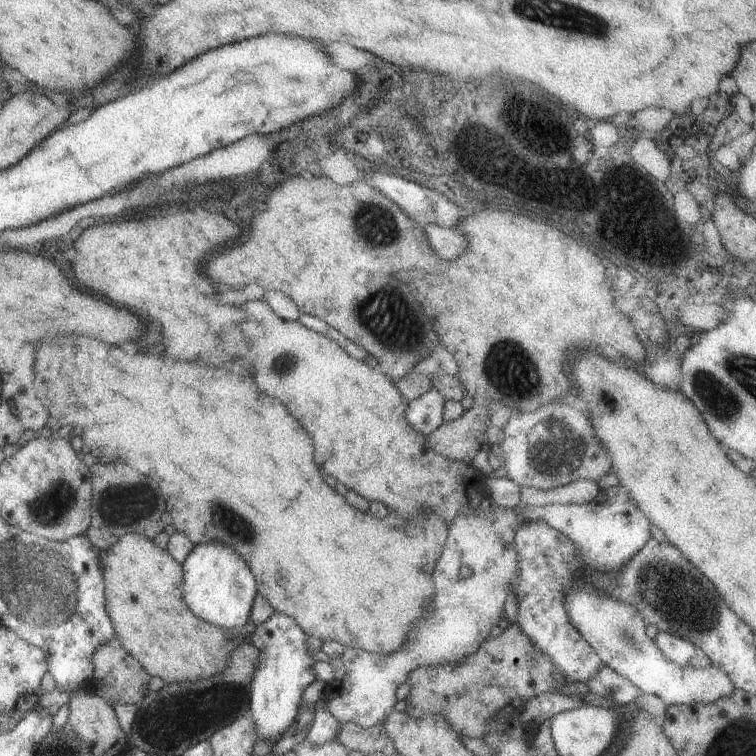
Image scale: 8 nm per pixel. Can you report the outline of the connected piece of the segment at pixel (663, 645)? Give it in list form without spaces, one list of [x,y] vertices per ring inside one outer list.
[[[657,631],[654,641],[661,654],[681,668],[705,668],[711,665],[711,661],[701,652],[701,648],[693,646],[680,636]]]

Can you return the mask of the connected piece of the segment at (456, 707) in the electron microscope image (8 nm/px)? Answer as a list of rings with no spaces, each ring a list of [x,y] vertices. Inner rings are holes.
[[[511,623],[499,636],[489,636],[473,654],[457,664],[417,667],[407,674],[405,682],[409,685],[408,695],[404,698],[405,714],[413,718],[441,714],[459,736],[481,739],[489,722],[509,722],[512,715],[523,710],[529,698],[550,692],[561,695],[561,689],[571,680],[539,652],[516,623]]]

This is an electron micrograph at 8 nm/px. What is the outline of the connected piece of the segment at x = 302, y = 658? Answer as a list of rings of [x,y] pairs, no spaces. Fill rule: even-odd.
[[[275,611],[265,622],[256,624],[249,638],[250,643],[259,650],[259,658],[251,678],[248,715],[253,720],[257,739],[268,745],[276,743],[295,722],[303,689],[316,679],[312,669],[314,660],[307,653],[305,644],[307,638],[292,618]]]

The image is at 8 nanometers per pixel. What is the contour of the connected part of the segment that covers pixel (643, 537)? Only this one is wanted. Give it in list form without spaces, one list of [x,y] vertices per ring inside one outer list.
[[[621,486],[599,489],[589,502],[581,504],[549,504],[543,506],[527,506],[521,510],[519,521],[545,522],[551,528],[564,534],[579,552],[579,560],[583,570],[595,572],[619,572],[629,558],[641,550],[641,546],[649,538],[649,522],[645,516],[629,502],[625,490]]]

